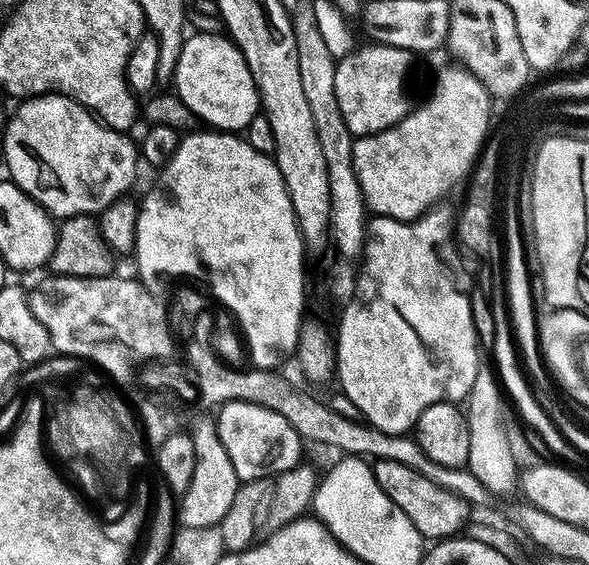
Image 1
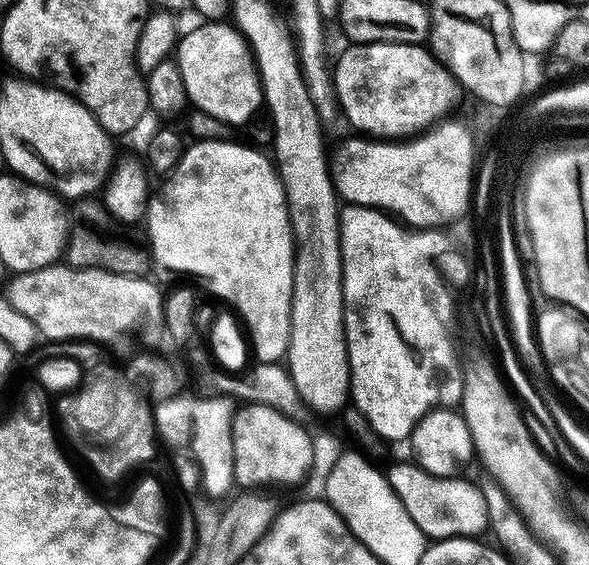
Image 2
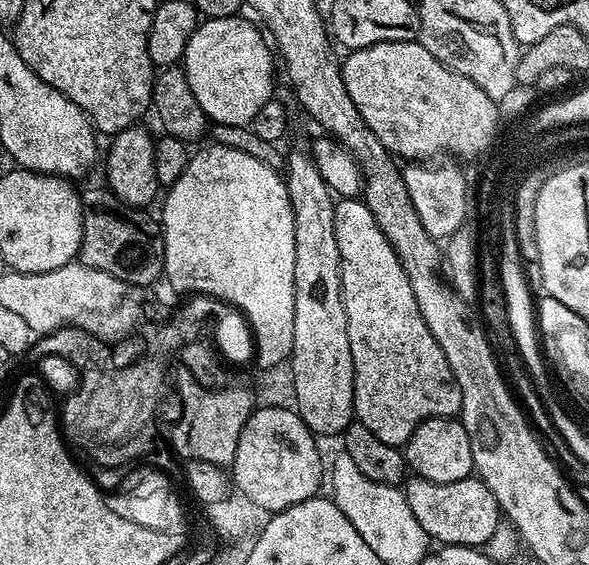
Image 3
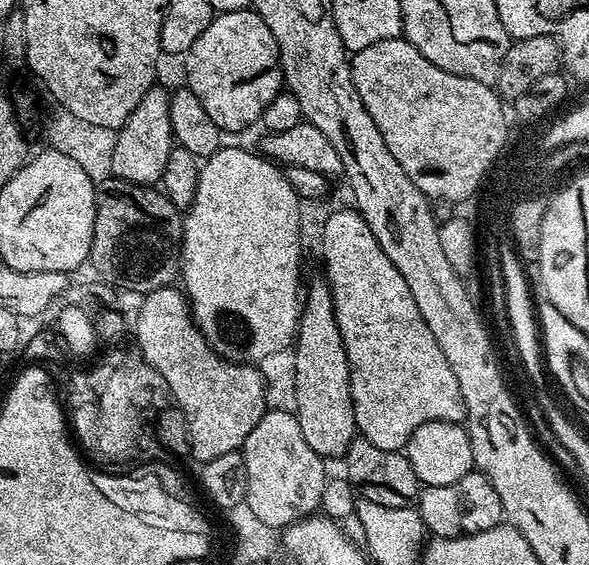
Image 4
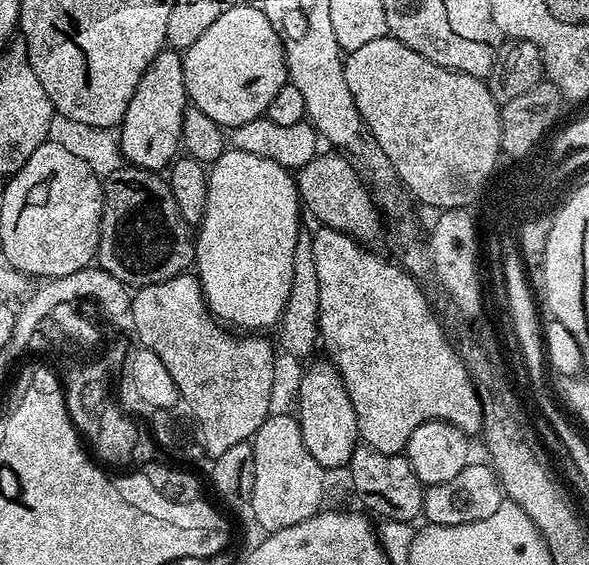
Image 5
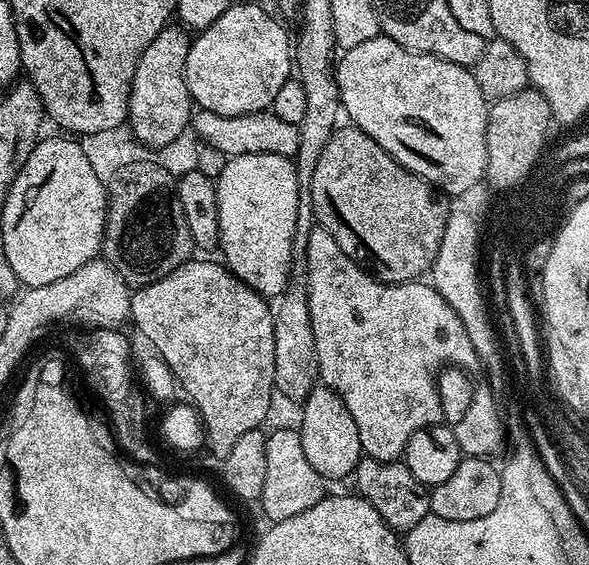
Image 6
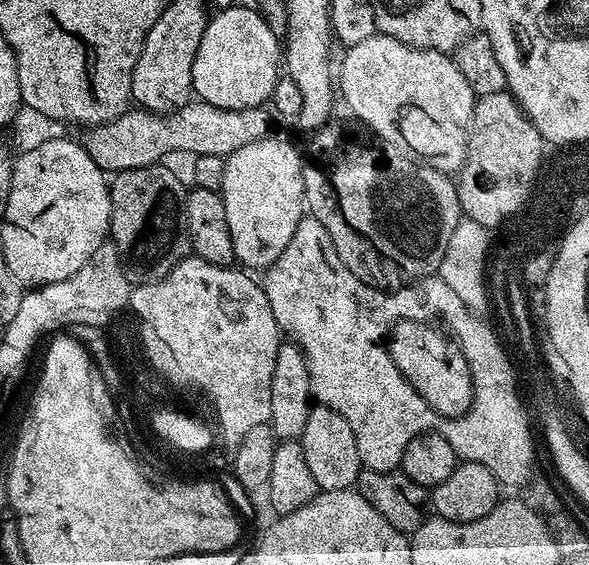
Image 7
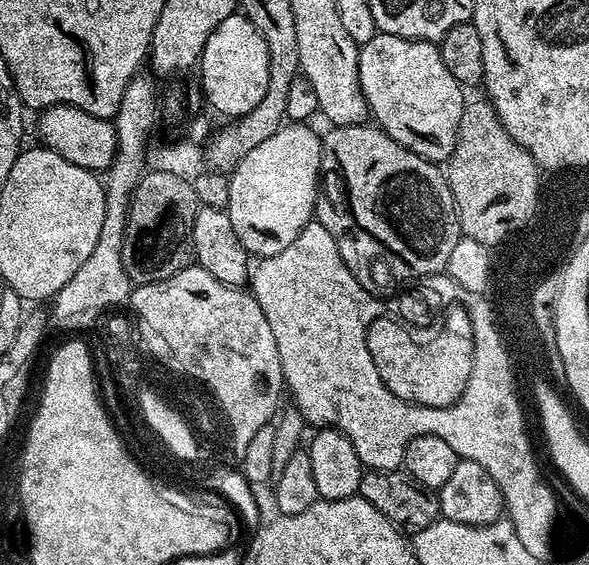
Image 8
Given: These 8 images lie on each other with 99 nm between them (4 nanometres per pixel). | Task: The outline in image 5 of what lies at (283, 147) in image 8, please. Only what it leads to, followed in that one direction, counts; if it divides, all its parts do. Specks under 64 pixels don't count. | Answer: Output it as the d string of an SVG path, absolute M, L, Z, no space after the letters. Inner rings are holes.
M226 150L222 158L211 165L206 214L194 236L194 272L204 291L208 311L217 320L236 330L272 330L277 327L287 298L290 297L295 240L302 229L300 212L300 193L296 190L293 173L278 166L278 162L258 158L258 154Z

